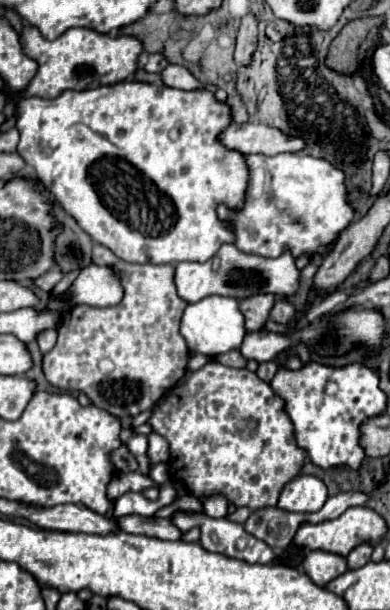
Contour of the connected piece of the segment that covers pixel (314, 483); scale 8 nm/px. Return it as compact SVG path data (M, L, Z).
M298 476L288 482L278 500L278 508L288 512L316 512L328 498L326 486L316 476Z

